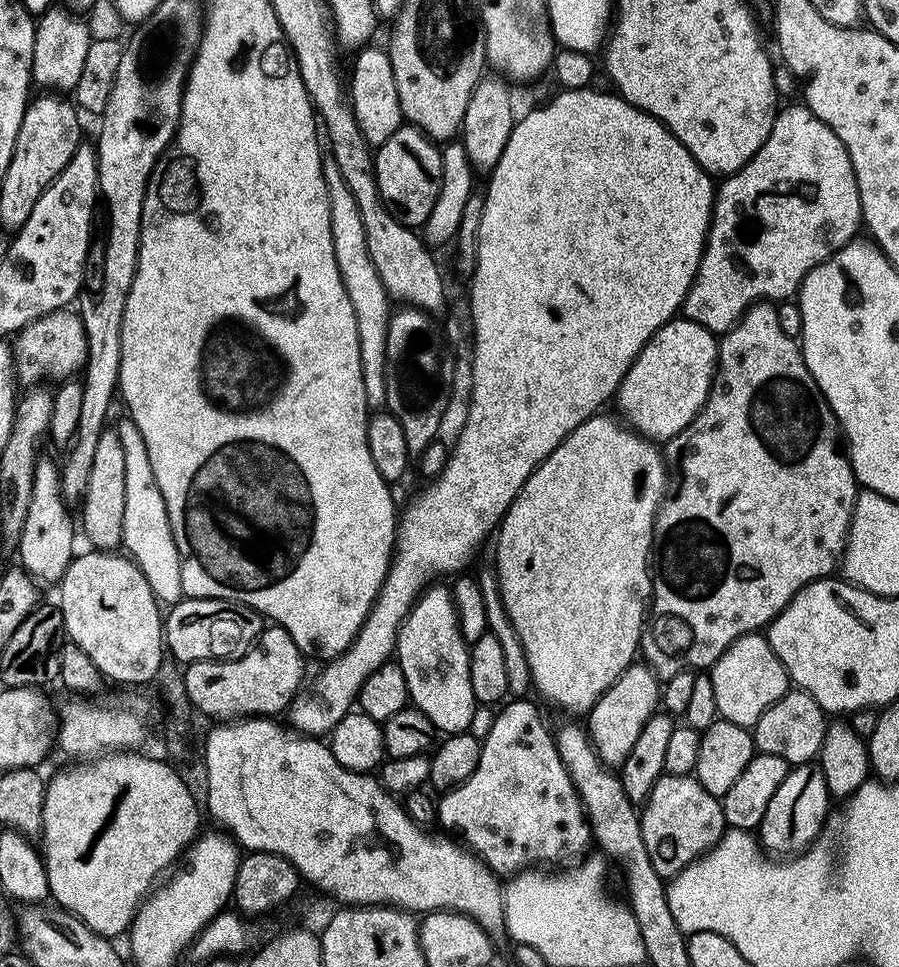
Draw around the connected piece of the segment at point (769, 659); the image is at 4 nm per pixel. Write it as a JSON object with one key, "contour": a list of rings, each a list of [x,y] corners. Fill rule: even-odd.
{"contour":[[[748,633],[740,636],[720,656],[718,662],[710,670],[710,675],[712,675],[712,694],[719,710],[717,713],[723,719],[734,722],[735,725],[740,725],[746,729],[755,727],[762,713],[790,690],[788,673],[780,662],[779,653],[773,645],[772,647],[770,646],[763,636],[761,633]]]}

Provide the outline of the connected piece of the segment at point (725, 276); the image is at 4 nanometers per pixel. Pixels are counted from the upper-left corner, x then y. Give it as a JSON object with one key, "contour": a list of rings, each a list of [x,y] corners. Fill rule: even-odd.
{"contour":[[[797,102],[797,104],[790,105],[789,108],[781,107],[776,113],[774,126],[770,130],[766,142],[762,142],[758,154],[754,154],[754,158],[750,158],[750,162],[746,162],[746,166],[742,170],[732,173],[731,176],[723,177],[719,181],[716,188],[716,200],[712,204],[712,224],[708,227],[708,241],[704,244],[704,253],[700,259],[694,282],[684,299],[683,319],[698,322],[698,326],[717,334],[729,332],[745,319],[747,312],[744,311],[755,300],[784,302],[795,297],[799,293],[800,283],[806,278],[806,274],[810,274],[810,270],[814,270],[814,266],[826,262],[842,246],[853,243],[857,239],[856,231],[861,231],[861,228],[858,182],[846,146],[842,146],[842,142],[838,142],[838,134],[834,134],[834,130],[830,130],[830,126],[826,126],[826,122],[822,122],[822,118],[815,116],[803,103]]]}

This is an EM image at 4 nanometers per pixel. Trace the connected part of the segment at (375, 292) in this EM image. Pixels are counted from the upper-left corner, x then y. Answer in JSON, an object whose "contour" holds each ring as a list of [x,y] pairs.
{"contour":[[[356,234],[356,236],[333,235],[332,249],[335,252],[335,262],[339,268],[340,279],[354,308],[367,406],[369,411],[380,412],[387,407],[388,332],[392,313],[388,294],[377,276],[377,271],[374,270],[373,263],[370,262],[369,252],[366,250],[366,242],[362,234]]]}

